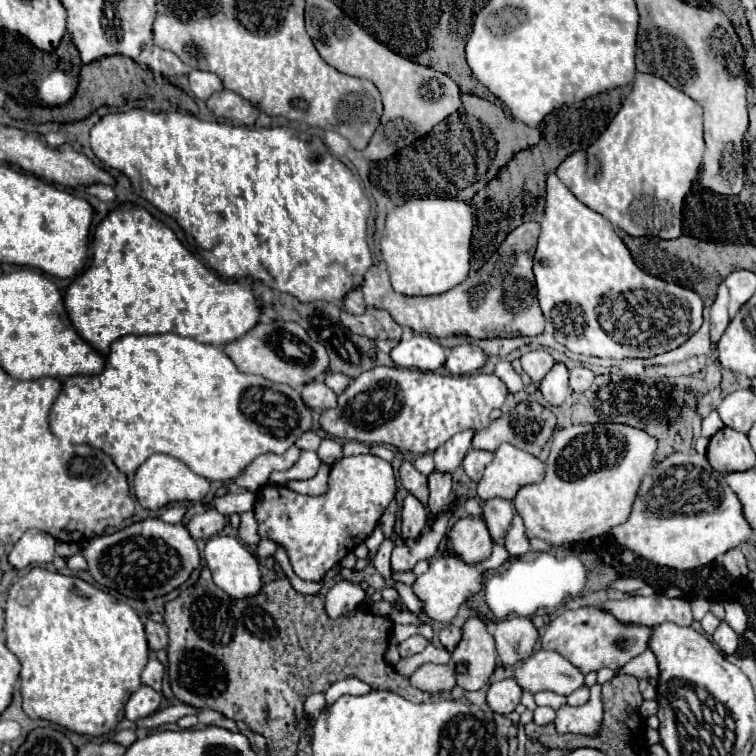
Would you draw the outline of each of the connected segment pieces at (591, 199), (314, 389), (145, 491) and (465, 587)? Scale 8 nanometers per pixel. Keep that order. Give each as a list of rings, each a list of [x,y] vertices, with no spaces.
[[[636,73],[634,87],[624,99],[618,115],[610,121],[608,129],[588,149],[572,153],[556,169],[556,175],[578,201],[606,217],[624,233],[632,237],[676,239],[682,235],[682,203],[698,177],[702,155],[702,107],[686,93],[668,85],[664,79]]]
[[[310,381],[308,385],[302,387],[302,401],[310,407],[310,409],[330,409],[336,407],[336,393],[326,387],[326,383],[322,381]]]
[[[152,455],[148,457],[136,471],[134,475],[134,495],[138,503],[144,509],[160,509],[168,503],[178,503],[178,501],[202,501],[210,491],[208,479],[196,475],[190,471],[186,463],[182,463],[176,457],[170,455]]]
[[[446,555],[446,557],[432,559],[428,571],[422,573],[420,577],[416,577],[416,581],[412,585],[412,591],[416,593],[416,597],[424,605],[422,613],[428,615],[430,619],[442,621],[442,623],[450,623],[456,617],[458,607],[466,599],[470,599],[474,593],[478,593],[480,589],[482,589],[482,573],[478,571],[478,567],[464,563],[456,555]]]

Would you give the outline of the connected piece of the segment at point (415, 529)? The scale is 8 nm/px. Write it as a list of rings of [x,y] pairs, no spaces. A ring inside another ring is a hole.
[[[408,495],[402,505],[402,541],[404,545],[416,545],[420,533],[426,525],[426,507],[416,501],[416,497]]]

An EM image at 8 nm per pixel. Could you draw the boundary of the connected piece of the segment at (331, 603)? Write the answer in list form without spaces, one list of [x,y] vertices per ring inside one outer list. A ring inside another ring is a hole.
[[[338,581],[328,593],[324,601],[324,609],[328,617],[340,617],[348,611],[354,611],[364,601],[364,589],[350,581]]]

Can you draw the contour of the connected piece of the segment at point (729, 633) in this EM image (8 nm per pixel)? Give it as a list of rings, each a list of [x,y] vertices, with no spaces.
[[[722,621],[718,631],[712,635],[712,641],[714,641],[714,645],[718,645],[718,649],[724,655],[732,655],[736,651],[736,647],[738,647],[738,635],[728,627],[726,621]]]

